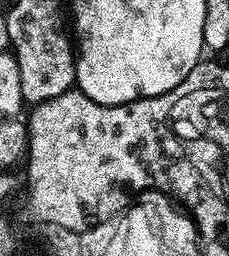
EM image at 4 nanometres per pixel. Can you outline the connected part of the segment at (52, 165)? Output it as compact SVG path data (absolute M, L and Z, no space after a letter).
M181 81L173 91L167 91L161 95L155 95L149 99L135 99L129 103L122 105L102 105L98 101L90 101L90 97L86 97L79 89L73 89L58 97L51 99L46 103L37 103L31 108L32 116L26 119L28 143L26 152L26 162L28 161L28 175L26 174L26 195L33 198L36 203L36 211L46 213L48 219L56 219L57 223L68 224L75 227L78 232L87 232L95 223L104 223L107 219L115 220L129 206L128 191L136 192L143 183L157 183L158 191L167 193L173 200L182 201L181 204L187 205L192 202L192 173L188 160L182 159L182 163L176 163L176 157L182 157L182 153L174 148L177 138L170 136L167 131L169 124L164 119L169 119L168 111L176 111L172 108L172 103L176 103L176 99L180 99L180 95L189 95L188 83Z

